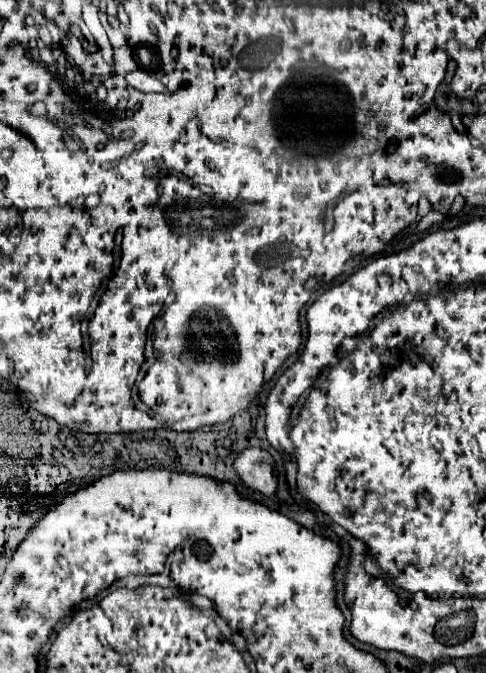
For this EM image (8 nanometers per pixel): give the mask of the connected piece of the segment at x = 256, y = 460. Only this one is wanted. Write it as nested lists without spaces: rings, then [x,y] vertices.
[[[246,448],[236,460],[234,470],[240,476],[242,484],[258,490],[264,496],[272,496],[276,492],[276,474],[274,474],[274,458],[260,448]]]

